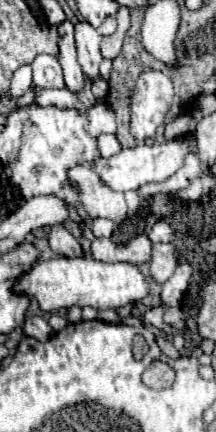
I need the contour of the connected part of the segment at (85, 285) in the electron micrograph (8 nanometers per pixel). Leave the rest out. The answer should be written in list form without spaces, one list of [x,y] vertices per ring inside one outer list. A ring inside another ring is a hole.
[[[56,257],[50,261],[40,261],[32,271],[24,273],[16,285],[18,293],[34,297],[42,311],[78,307],[94,307],[98,311],[118,309],[130,303],[138,303],[150,295],[150,283],[146,275],[132,263],[102,263],[92,257]]]

